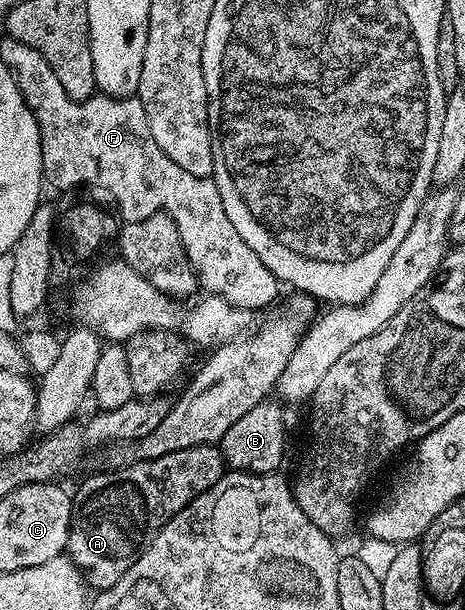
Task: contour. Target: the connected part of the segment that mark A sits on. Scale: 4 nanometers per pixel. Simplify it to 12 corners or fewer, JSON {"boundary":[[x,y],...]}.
{"boundary":[[215,444],[95,474],[66,553],[113,588],[155,533],[225,473]]}

